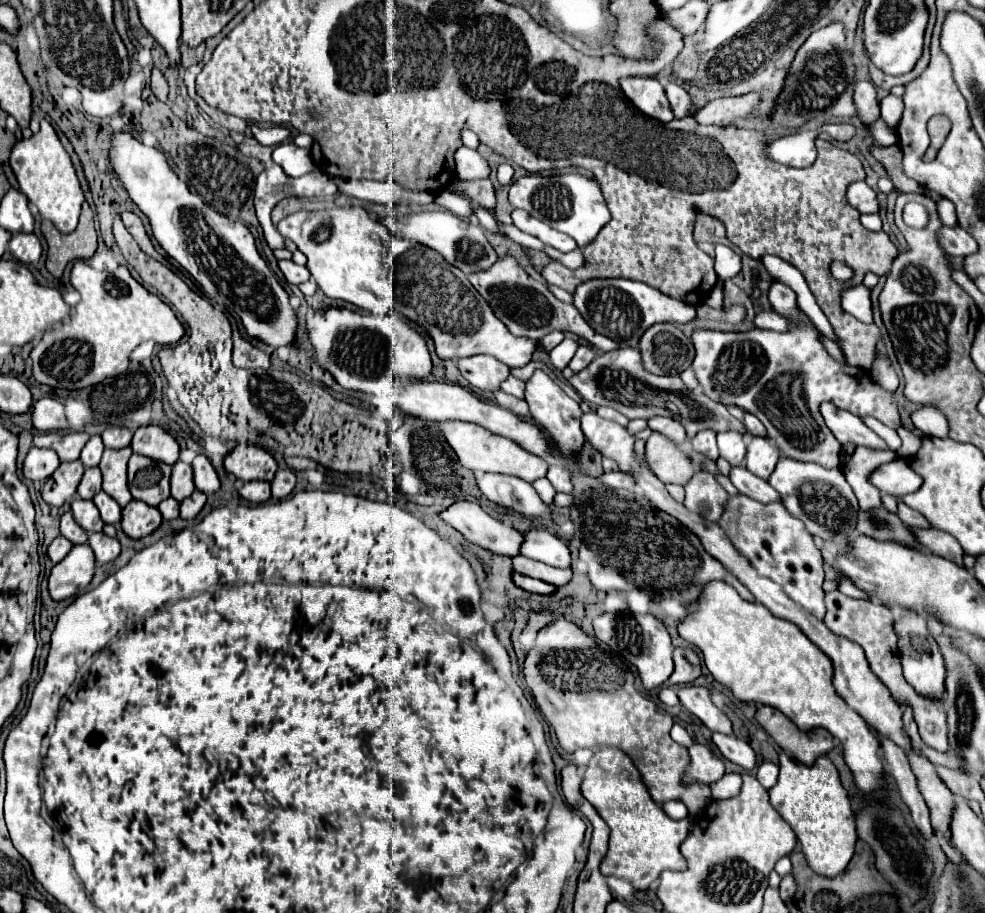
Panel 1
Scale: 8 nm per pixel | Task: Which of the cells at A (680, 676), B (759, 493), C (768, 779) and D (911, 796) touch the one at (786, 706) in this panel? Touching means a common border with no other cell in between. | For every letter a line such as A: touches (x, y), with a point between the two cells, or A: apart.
A: touches (697, 651)
B: apart
C: apart
D: touches (881, 756)

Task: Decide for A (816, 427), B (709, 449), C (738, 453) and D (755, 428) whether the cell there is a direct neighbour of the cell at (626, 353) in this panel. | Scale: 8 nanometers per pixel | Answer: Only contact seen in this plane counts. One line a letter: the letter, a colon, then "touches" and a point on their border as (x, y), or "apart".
A: touches (712, 399)
B: touches (702, 430)
C: touches (735, 431)
D: touches (746, 429)

